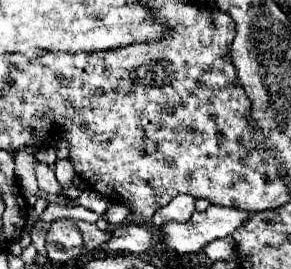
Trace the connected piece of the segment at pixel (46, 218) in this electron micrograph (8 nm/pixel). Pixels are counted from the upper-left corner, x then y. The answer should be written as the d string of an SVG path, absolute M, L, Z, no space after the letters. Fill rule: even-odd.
M50 202L42 214L42 222L50 224L52 220L58 220L58 218L80 218L80 220L94 224L98 220L98 214L94 214L82 206L60 206L56 202Z

